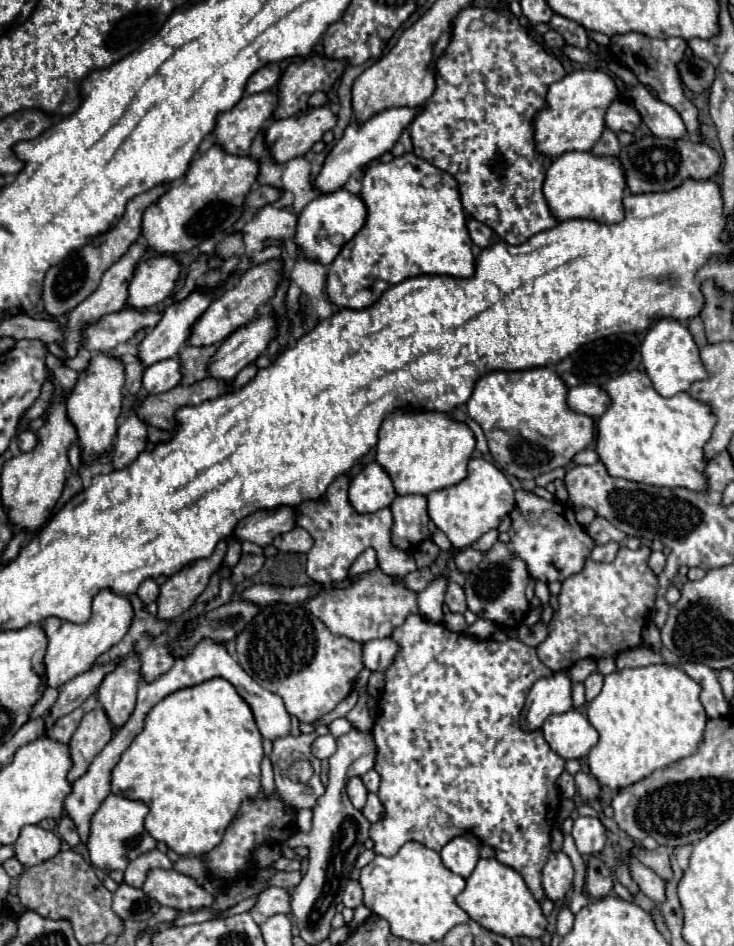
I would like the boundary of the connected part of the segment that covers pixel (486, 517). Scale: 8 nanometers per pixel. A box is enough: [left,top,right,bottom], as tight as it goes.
[428,457,514,551]

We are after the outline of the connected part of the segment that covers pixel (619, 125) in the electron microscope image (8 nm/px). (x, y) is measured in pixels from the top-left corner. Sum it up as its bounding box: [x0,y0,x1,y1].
[604,99,640,133]

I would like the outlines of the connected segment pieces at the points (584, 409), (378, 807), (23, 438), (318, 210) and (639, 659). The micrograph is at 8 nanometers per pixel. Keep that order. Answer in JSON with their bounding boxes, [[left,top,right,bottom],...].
[[566,385,610,419],[362,793,384,823],[16,431,38,451],[294,189,366,267],[616,649,666,669]]

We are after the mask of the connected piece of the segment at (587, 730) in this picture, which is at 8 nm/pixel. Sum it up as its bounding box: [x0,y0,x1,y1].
[542,709,598,759]

